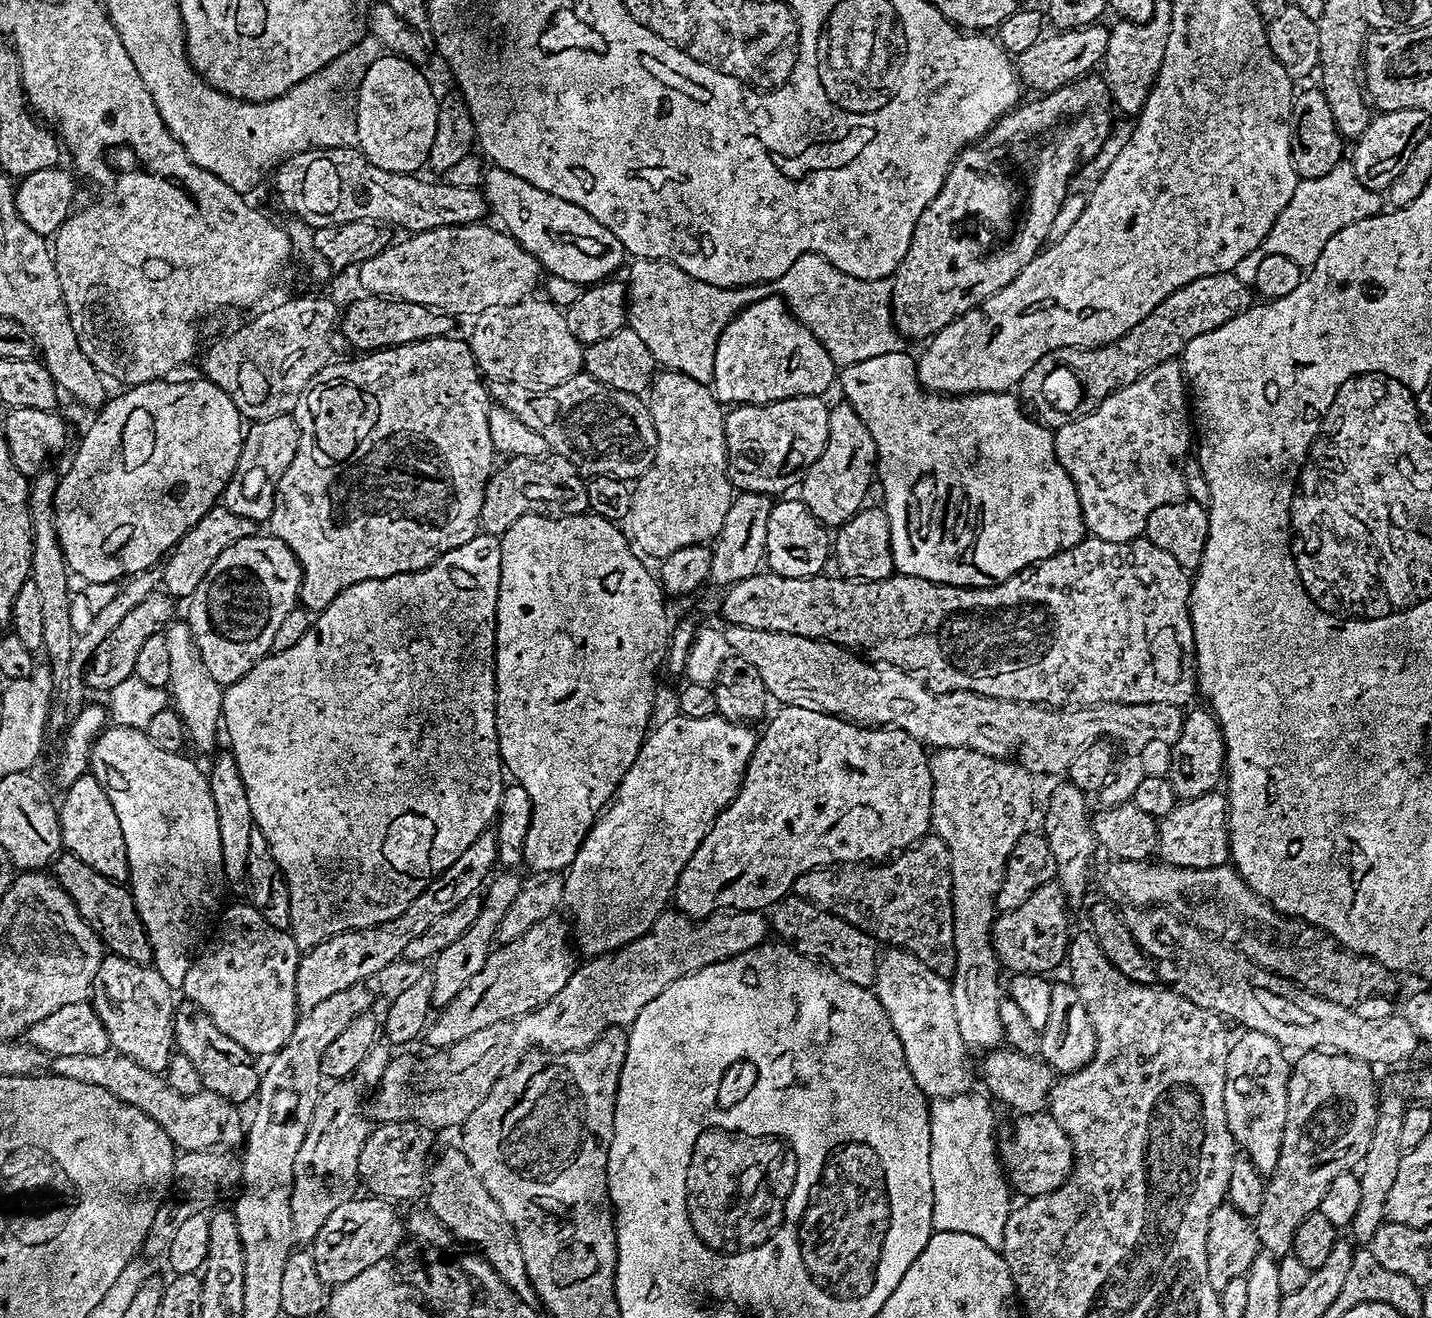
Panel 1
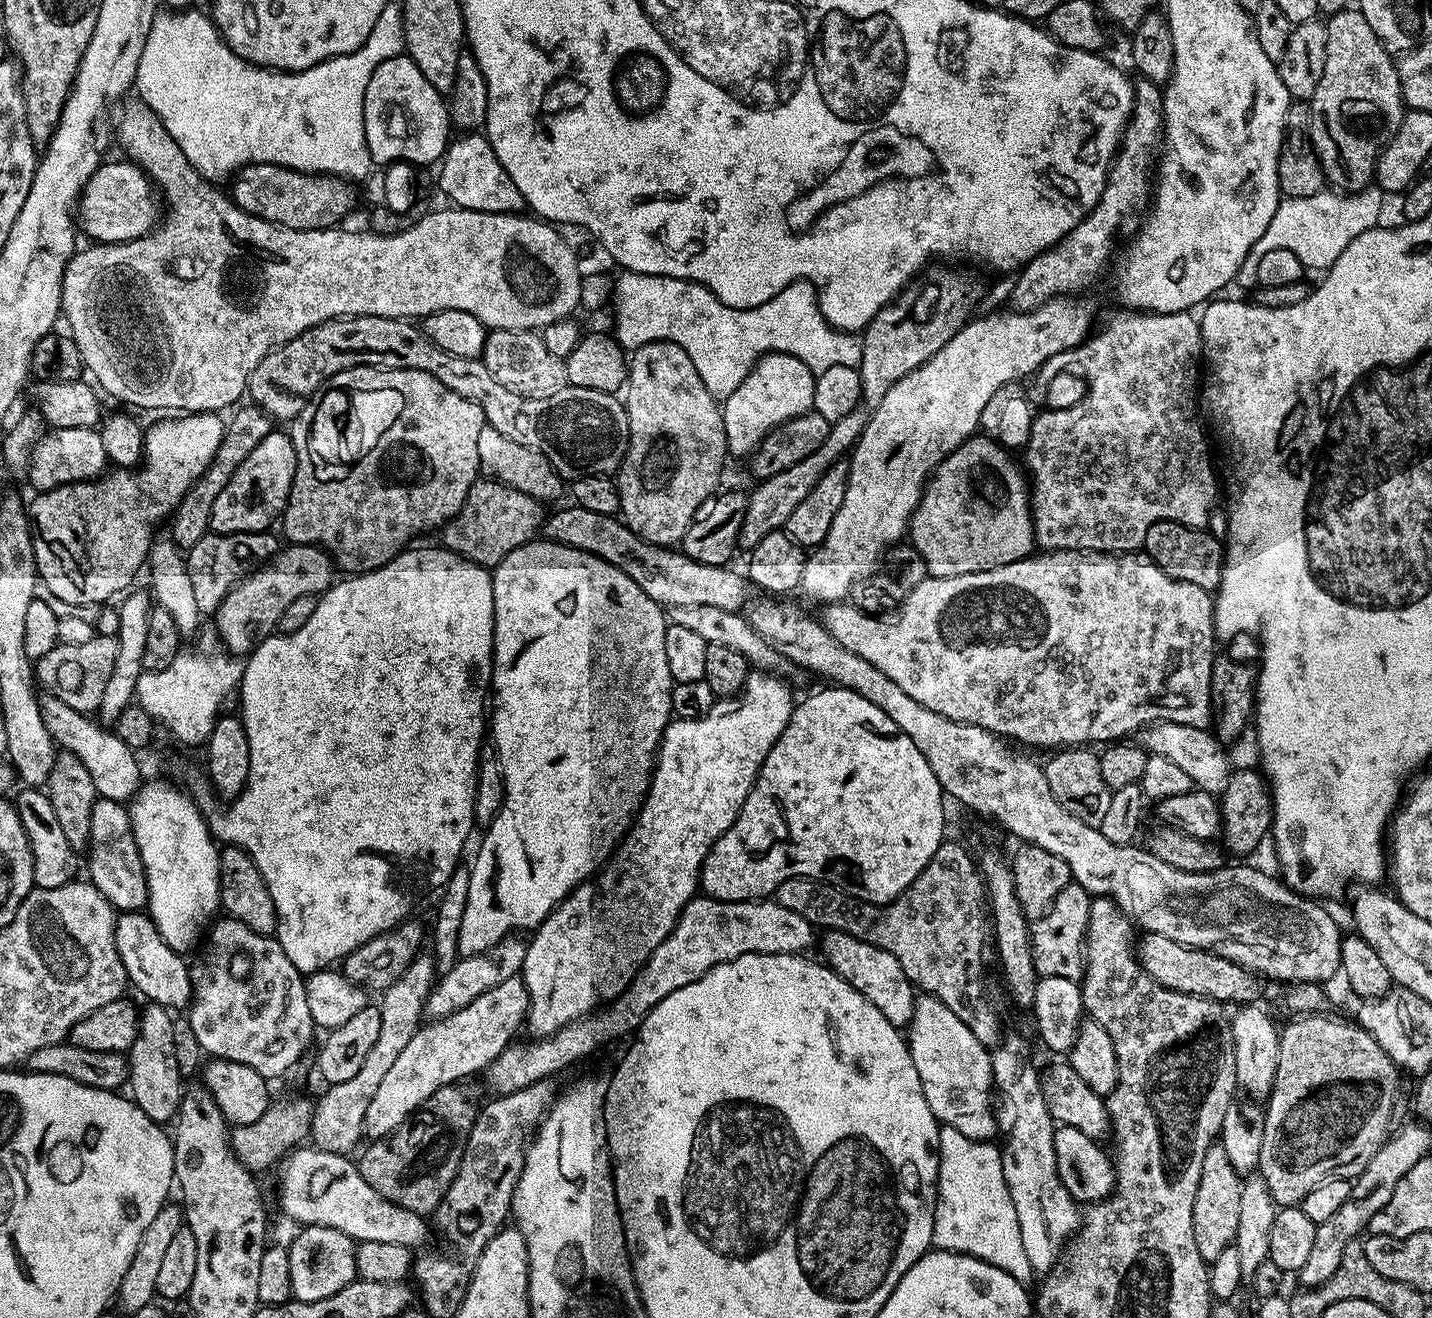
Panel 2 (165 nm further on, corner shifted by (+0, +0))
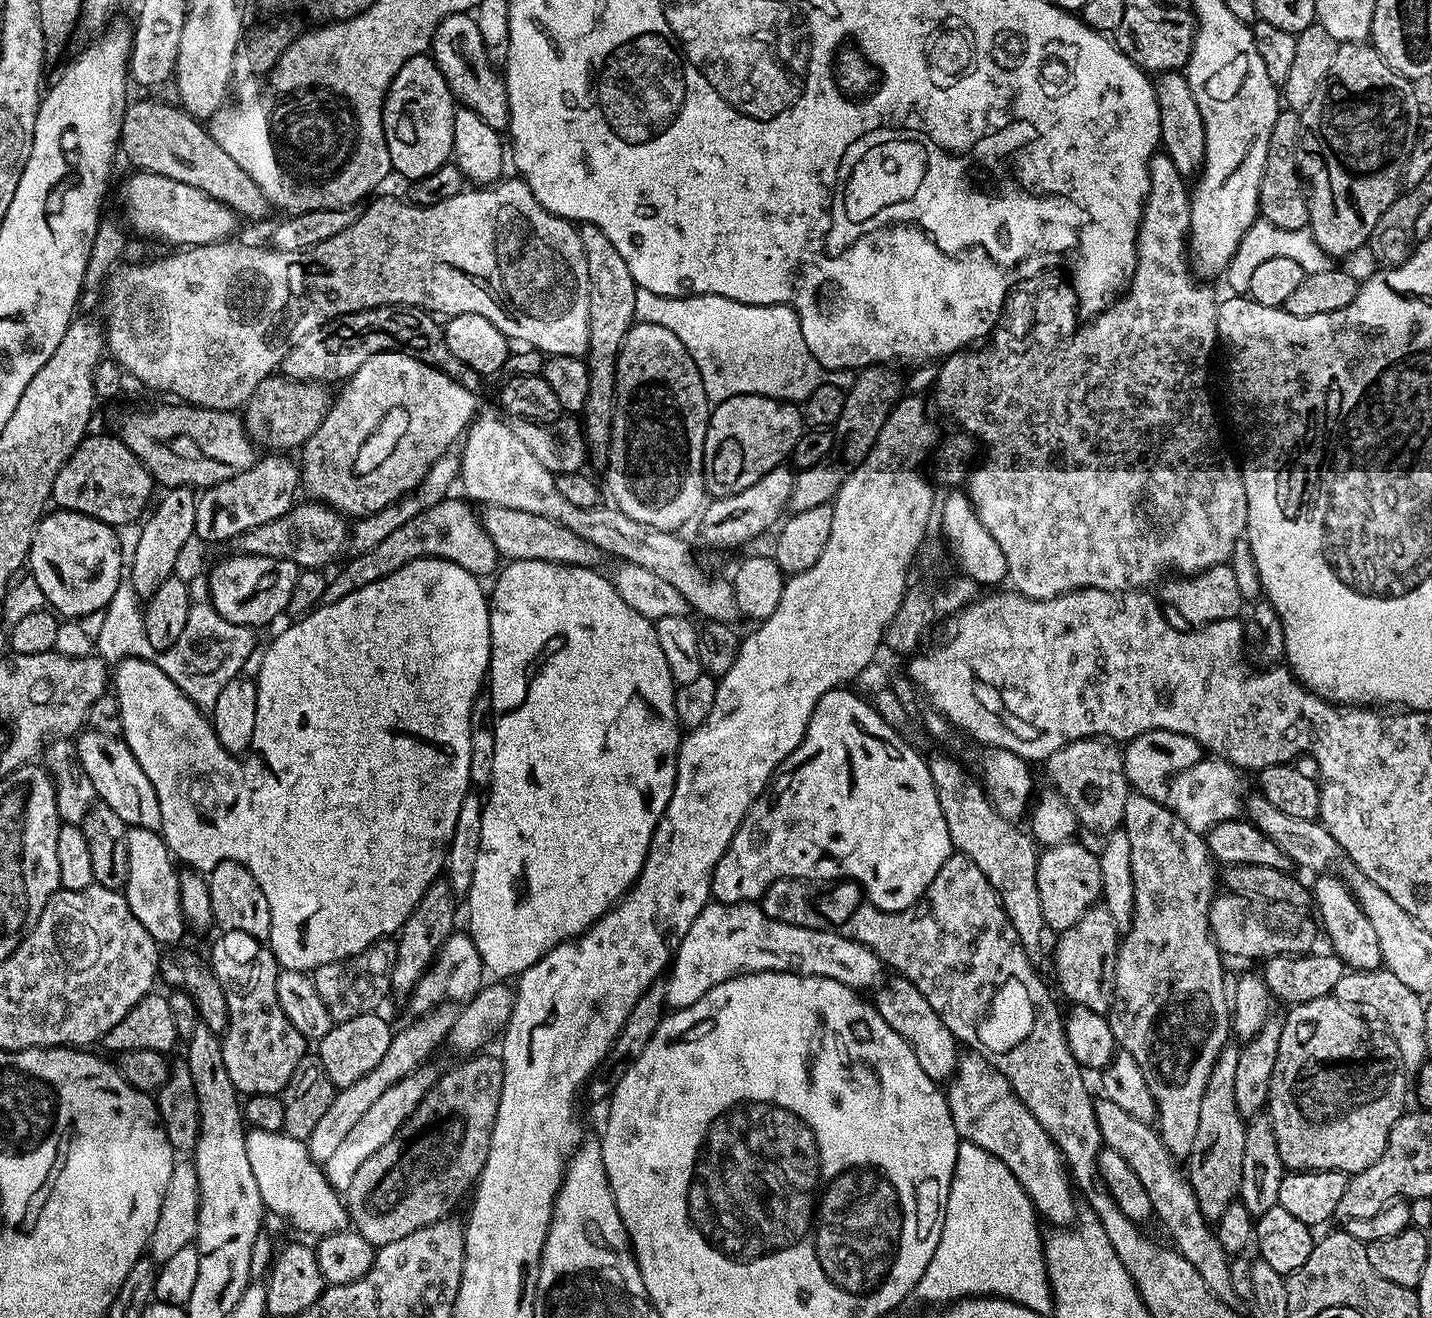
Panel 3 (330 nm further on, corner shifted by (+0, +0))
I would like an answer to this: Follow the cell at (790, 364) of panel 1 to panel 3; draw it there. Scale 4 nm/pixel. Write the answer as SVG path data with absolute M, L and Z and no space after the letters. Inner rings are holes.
M735 396L711 409L704 443L704 486L712 498L738 494L746 486L754 486L762 474L781 467L791 457L798 438L806 431L803 411L795 403L769 396Z

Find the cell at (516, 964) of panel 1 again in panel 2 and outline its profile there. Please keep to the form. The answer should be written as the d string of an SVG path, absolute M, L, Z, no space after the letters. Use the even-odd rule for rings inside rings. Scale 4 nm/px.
M520 976L506 978L498 982L486 994L474 998L470 1006L462 1006L449 1016L443 1016L441 1020L432 1020L425 1023L416 1031L414 1038L406 1042L402 1054L390 1066L386 1078L378 1085L378 1091L374 1094L374 1099L370 1106L366 1106L366 1118L364 1119L364 1136L368 1138L379 1138L389 1136L403 1120L409 1119L421 1106L442 1086L447 1084L459 1084L467 1081L467 1076L472 1076L475 1072L483 1073L506 1050L508 1045L517 1039L516 1031L522 1028L528 1014L528 991Z

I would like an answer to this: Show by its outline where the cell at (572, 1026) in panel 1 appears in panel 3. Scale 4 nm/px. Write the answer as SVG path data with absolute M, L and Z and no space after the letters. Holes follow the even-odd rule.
M709 902L675 945L666 972L666 1005L672 1010L694 1006L702 994L745 972L797 972L799 976L834 978L834 982L857 990L872 990L881 983L880 971L882 965L878 957L850 938L778 922L763 912L756 902Z

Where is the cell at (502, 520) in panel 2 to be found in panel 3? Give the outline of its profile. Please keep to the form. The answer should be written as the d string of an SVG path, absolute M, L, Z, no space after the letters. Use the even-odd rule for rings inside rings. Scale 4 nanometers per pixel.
M449 498L438 502L438 506L430 506L430 510L422 510L422 514L398 526L394 534L389 534L380 545L374 546L370 554L351 557L347 561L349 564L336 577L333 575L329 579L323 603L338 602L346 598L346 594L354 594L354 590L362 590L362 586L370 586L370 582L378 582L415 560L454 562L454 566L462 566L462 570L466 570L471 576L491 577L498 568L494 542L490 542L490 534L486 534L477 509L467 499L459 499Z

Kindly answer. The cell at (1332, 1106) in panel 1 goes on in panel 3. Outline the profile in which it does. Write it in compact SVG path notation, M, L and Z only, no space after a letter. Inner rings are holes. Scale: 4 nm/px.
M1335 995L1291 1005L1287 1012L1288 1016L1283 1017L1282 1042L1278 1042L1278 1062L1274 1062L1266 1109L1285 1169L1355 1174L1366 1170L1366 1166L1374 1166L1386 1150L1394 1122L1406 1111L1404 1095L1410 1092L1410 1080L1394 1038L1383 1027L1371 1028L1355 1007L1337 1000Z

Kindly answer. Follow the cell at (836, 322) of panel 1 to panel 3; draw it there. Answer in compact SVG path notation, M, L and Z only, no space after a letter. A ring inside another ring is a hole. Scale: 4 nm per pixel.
M637 288L634 314L639 323L666 326L670 334L681 340L690 358L694 358L698 374L702 374L702 386L713 405L735 396L769 396L775 400L803 402L823 384L829 383L847 390L856 381L855 371L827 372L816 361L806 346L806 338L802 338L798 314L789 304L743 304L721 296L663 296Z

